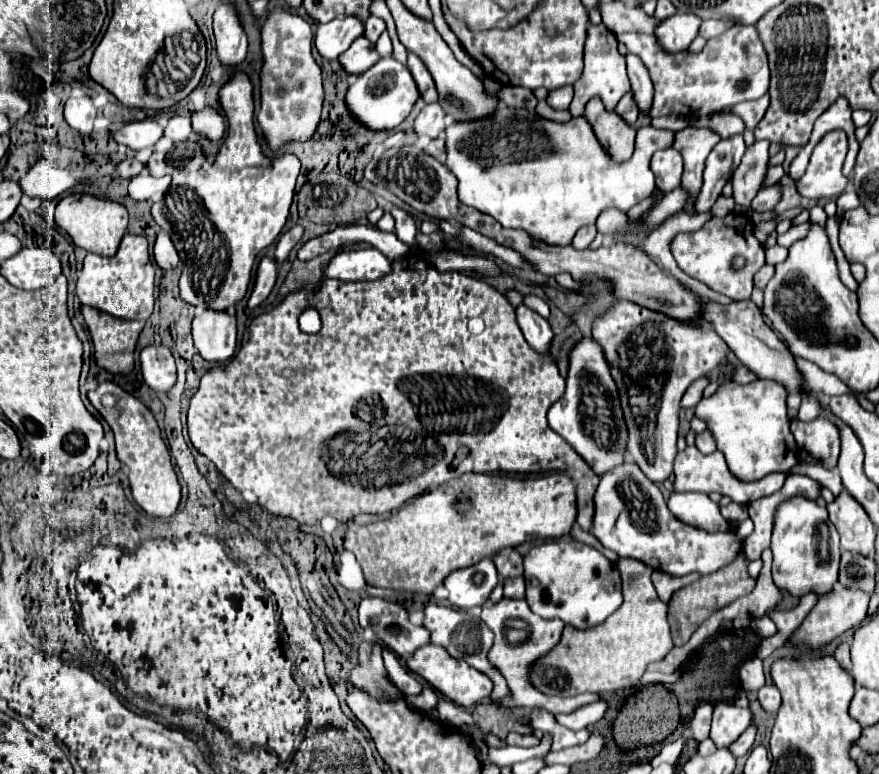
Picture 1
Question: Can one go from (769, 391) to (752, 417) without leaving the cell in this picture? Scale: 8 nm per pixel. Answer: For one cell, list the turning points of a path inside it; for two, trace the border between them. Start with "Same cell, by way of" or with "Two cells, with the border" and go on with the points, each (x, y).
Same cell, by way of (756, 415)

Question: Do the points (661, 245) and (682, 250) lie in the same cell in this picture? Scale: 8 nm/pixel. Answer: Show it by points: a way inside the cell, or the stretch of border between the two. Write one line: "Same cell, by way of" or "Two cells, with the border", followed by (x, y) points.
Two cells, with the border (712, 216), (703, 225), (702, 229), (677, 235), (672, 242), (671, 253), (683, 273), (721, 294)

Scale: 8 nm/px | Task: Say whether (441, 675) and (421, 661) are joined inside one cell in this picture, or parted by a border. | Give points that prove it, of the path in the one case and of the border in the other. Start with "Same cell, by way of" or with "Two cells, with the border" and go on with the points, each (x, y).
Same cell, by way of (430, 665)

